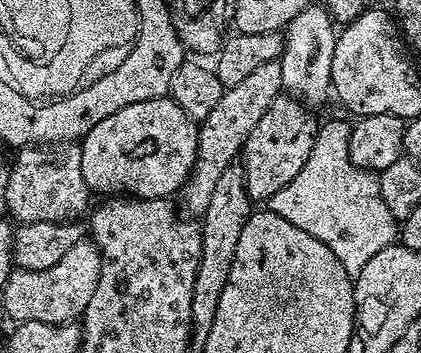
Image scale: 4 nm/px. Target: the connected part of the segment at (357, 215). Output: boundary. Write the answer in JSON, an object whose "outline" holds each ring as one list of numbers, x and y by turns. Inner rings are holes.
{"outline":[[323,121,314,138,309,163,291,184,286,184,276,192,266,206,301,231,327,244,344,264,345,271,355,278,376,253,395,243,398,220,392,216,380,195,377,175,352,164,350,132,348,122]]}

